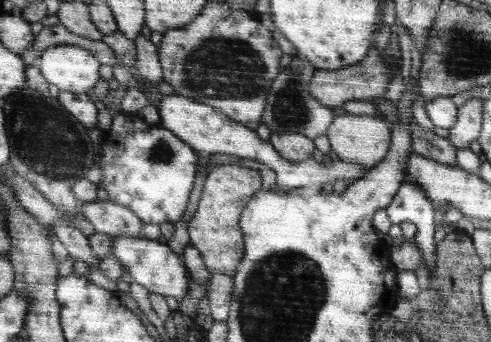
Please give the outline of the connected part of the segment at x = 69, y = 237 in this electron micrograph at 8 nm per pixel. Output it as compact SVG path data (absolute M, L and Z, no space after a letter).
M56 222L53 233L65 244L69 256L75 260L85 261L89 266L97 266L100 263L101 259L93 252L89 243L90 237L83 235L77 228Z

